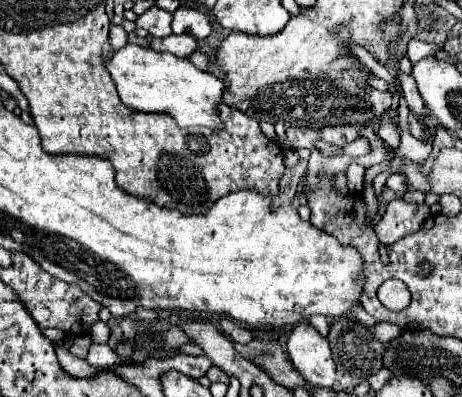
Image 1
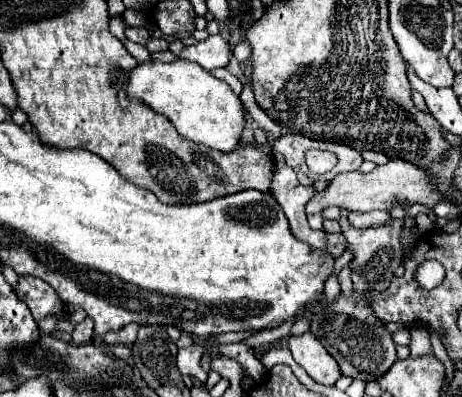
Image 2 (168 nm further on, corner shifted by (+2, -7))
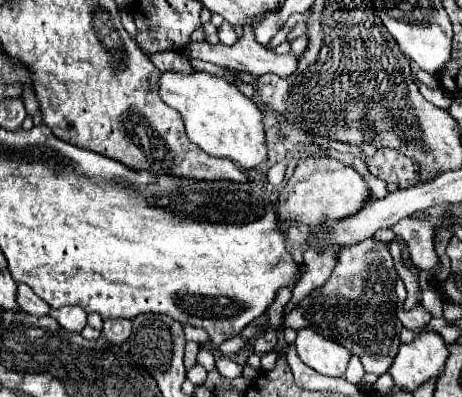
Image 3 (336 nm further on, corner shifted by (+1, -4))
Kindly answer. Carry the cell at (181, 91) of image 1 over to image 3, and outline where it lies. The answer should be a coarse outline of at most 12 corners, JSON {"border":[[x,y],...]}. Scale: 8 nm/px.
{"border":[[164,72],[188,138],[244,170],[266,160],[260,108],[224,78]]}

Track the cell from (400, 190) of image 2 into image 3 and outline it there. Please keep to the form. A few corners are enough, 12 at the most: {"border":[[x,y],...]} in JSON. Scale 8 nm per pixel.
{"border":[[300,158],[278,196],[280,228],[358,212],[366,180],[336,158]]}

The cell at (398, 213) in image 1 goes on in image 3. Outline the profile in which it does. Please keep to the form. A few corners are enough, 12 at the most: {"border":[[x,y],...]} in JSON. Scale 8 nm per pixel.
{"border":[[388,244],[338,250],[330,278],[284,314],[392,366],[402,324]]}

